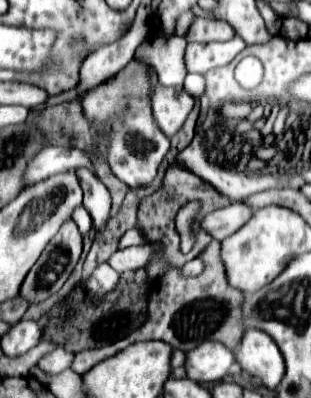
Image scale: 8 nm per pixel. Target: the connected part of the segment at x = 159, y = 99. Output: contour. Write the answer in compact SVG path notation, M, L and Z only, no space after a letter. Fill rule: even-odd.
M160 82L156 84L152 94L152 112L156 124L168 138L172 138L182 128L192 106L194 106L194 98L184 88L172 90L160 86Z

